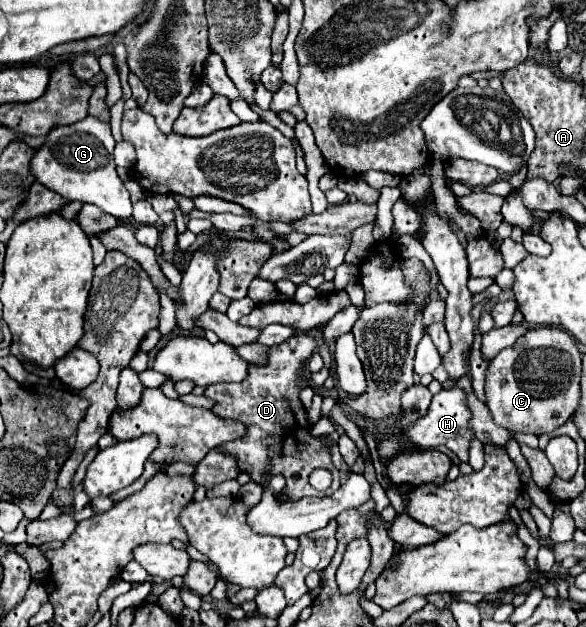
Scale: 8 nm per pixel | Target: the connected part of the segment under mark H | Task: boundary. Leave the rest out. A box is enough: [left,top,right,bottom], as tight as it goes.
[378,386,474,462]

